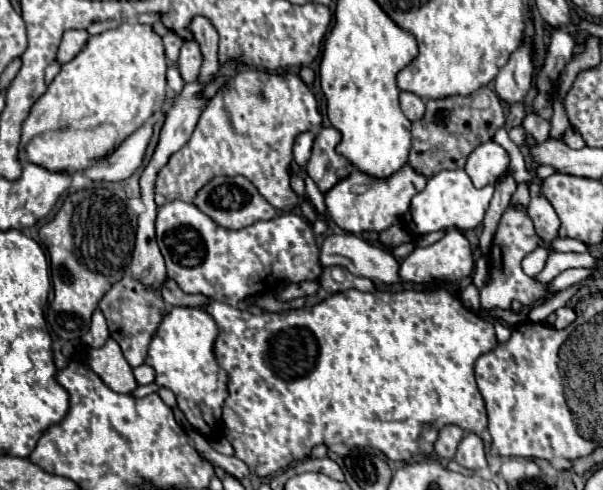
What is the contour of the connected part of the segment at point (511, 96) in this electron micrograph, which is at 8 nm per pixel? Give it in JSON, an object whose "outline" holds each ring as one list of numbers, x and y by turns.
{"outline":[[535,41,521,43,495,79,497,95,507,103,523,101,535,75]]}

